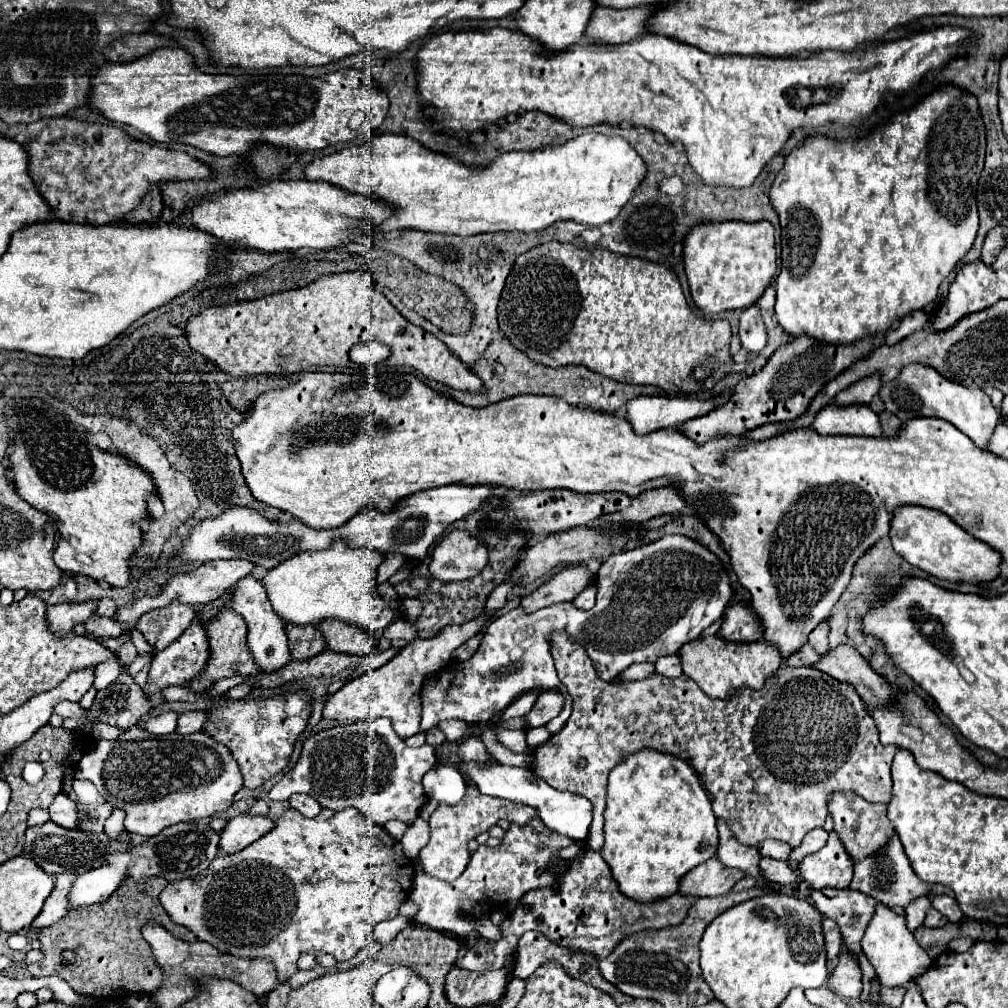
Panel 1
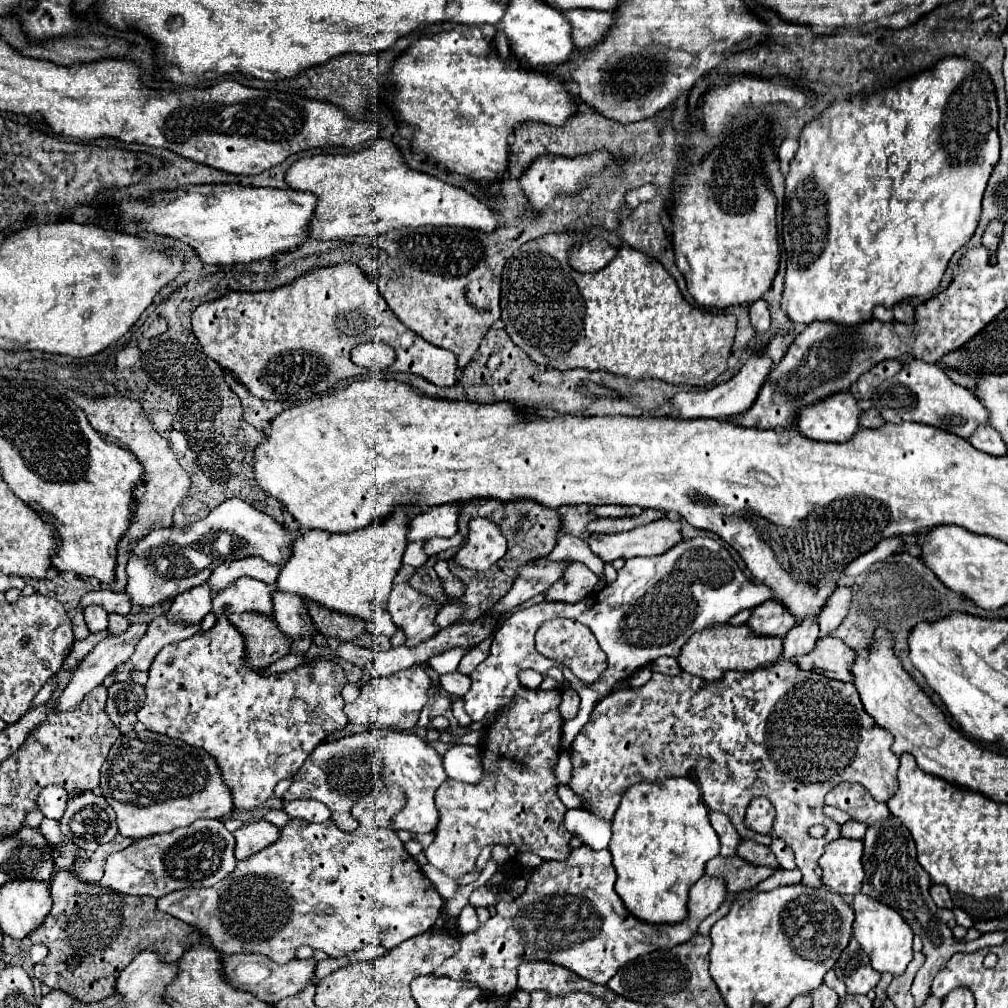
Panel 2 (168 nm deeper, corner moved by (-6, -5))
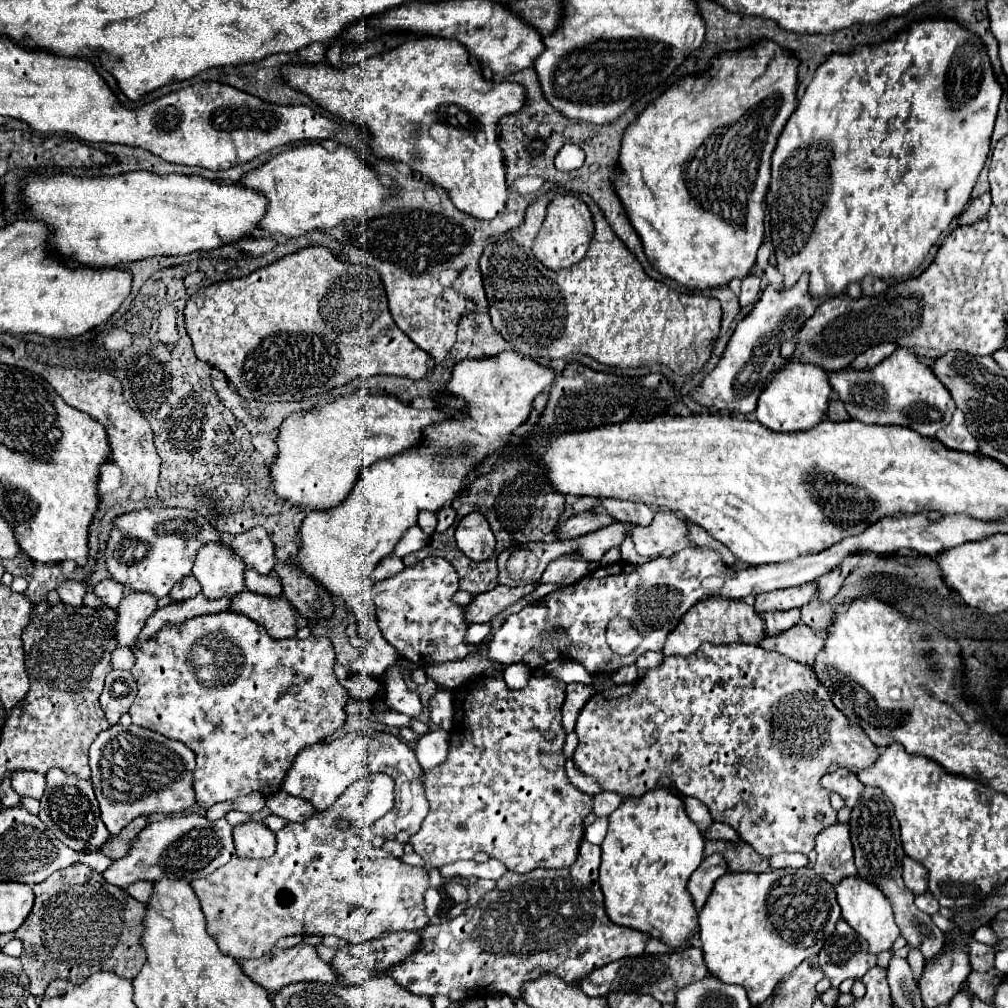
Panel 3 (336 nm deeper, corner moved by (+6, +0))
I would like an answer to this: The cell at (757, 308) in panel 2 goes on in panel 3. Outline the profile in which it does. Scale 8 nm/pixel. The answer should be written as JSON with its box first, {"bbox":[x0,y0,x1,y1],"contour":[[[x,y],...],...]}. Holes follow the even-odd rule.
{"bbox":[741,275,761,307],"contour":[[[749,275],[741,281],[741,307],[753,305],[759,297],[759,283],[761,279],[757,275]]]}

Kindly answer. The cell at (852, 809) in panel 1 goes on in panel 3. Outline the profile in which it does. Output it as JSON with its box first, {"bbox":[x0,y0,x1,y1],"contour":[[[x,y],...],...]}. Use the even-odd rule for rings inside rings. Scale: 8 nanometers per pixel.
{"bbox":[821,769,865,809],"contour":[[[837,769],[833,773],[825,773],[821,777],[821,787],[827,789],[829,793],[839,793],[843,797],[845,805],[851,809],[857,805],[859,795],[865,789],[865,785],[857,779],[857,775],[847,769]]]}

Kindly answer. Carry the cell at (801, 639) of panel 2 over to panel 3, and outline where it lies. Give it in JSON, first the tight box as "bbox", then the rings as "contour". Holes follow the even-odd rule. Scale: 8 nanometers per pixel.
{"bbox":[763,609,801,635],"contour":[[[799,609],[777,611],[777,613],[767,613],[767,615],[763,615],[763,621],[765,621],[765,625],[767,625],[767,633],[775,635],[775,633],[781,633],[781,631],[791,629],[793,625],[797,625],[797,623],[801,621],[799,615],[801,615]]]}

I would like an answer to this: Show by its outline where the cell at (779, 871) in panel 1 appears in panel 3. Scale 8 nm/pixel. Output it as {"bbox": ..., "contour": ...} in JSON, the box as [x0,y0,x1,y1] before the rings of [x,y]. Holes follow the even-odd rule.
{"bbox":[705,823,739,841],"contour":[[[713,823],[713,827],[709,829],[709,833],[705,835],[705,839],[715,839],[715,841],[739,841],[739,835],[733,827],[725,825],[725,823]]]}

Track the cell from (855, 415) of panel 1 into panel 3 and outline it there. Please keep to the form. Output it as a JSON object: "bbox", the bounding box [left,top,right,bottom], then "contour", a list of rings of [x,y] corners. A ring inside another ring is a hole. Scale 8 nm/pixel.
{"bbox":[755,361,833,433],"contour":[[[789,361],[781,371],[773,375],[769,385],[761,393],[757,401],[755,417],[759,423],[779,433],[809,431],[827,419],[831,391],[833,387],[829,383],[827,373],[823,373],[823,369],[817,369],[815,365],[809,365],[809,363]]]}

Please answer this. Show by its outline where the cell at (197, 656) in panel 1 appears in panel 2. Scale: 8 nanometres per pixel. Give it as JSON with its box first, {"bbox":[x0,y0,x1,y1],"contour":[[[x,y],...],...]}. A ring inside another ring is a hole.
{"bbox":[137,616,349,810],"contour":[[[219,616],[211,630],[169,644],[155,656],[145,684],[147,700],[137,712],[137,718],[151,732],[167,734],[189,746],[207,750],[217,760],[221,778],[229,790],[233,790],[233,806],[239,810],[251,810],[273,796],[273,788],[279,780],[295,776],[317,744],[321,744],[331,732],[343,730],[349,724],[343,712],[345,700],[341,696],[345,682],[343,668],[327,658],[313,658],[309,664],[301,664],[281,674],[253,670],[245,660],[245,638],[227,618]]]}

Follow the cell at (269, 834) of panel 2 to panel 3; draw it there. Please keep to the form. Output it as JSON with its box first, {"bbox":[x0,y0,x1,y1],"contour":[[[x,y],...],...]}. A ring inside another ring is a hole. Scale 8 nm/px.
{"bbox":[233,821,275,859],"contour":[[[257,821],[239,823],[233,827],[233,841],[239,857],[265,859],[275,853],[275,835],[269,827]]]}

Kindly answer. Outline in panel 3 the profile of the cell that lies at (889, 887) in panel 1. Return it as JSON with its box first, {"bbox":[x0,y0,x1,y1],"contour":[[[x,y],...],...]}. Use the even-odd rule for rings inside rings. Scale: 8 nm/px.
{"bbox":[849,787,945,959],"contour":[[[865,787],[865,791],[861,793],[861,801],[853,807],[849,827],[851,827],[851,843],[853,843],[853,851],[855,851],[857,877],[867,883],[873,883],[875,887],[879,887],[885,893],[885,897],[889,899],[889,903],[893,907],[895,921],[901,929],[901,935],[907,939],[909,949],[919,949],[925,959],[935,957],[945,945],[945,935],[931,921],[931,917],[927,913],[923,913],[915,907],[915,903],[913,903],[915,895],[909,889],[905,889],[905,883],[903,883],[905,849],[903,849],[901,837],[899,837],[899,821],[893,813],[891,801],[881,793],[881,789]]]}

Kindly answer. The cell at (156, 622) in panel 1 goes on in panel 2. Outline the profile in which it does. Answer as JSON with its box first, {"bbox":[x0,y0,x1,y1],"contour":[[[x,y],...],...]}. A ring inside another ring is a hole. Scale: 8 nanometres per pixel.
{"bbox":[167,584,211,624],"contour":[[[207,584],[195,586],[183,594],[179,594],[169,612],[167,618],[171,622],[183,622],[183,624],[197,624],[211,612],[211,592]]]}

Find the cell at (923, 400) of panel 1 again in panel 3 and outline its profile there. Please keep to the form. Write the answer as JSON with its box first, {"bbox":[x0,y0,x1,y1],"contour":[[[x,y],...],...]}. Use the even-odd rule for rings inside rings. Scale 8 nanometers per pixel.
{"bbox":[829,349,957,437],"contour":[[[897,349],[881,361],[881,365],[867,371],[849,367],[845,373],[829,373],[829,381],[845,403],[849,415],[869,425],[903,425],[933,437],[939,429],[949,425],[949,419],[957,409],[949,389],[909,349]]]}

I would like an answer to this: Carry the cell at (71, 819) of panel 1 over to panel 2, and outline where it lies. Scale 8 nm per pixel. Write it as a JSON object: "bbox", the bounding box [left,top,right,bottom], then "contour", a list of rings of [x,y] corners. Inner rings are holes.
{"bbox":[37,786,67,820],"contour":[[[45,786],[39,796],[37,796],[37,808],[47,816],[47,818],[53,818],[53,820],[59,820],[61,814],[65,812],[65,806],[67,806],[67,790],[61,788],[61,786]]]}

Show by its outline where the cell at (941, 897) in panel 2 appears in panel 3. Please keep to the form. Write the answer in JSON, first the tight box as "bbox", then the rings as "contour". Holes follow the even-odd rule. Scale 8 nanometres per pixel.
{"bbox":[903,857,927,895],"contour":[[[905,857],[903,861],[903,879],[915,895],[923,895],[927,891],[927,869],[911,857]]]}

